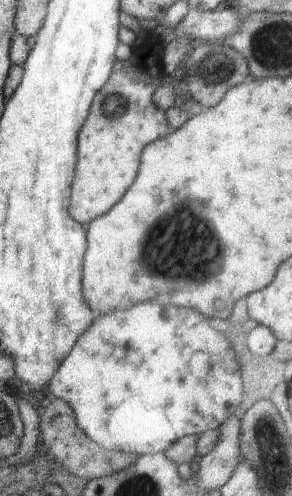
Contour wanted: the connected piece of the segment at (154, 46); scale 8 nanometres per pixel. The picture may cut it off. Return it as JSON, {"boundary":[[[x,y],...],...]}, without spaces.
{"boundary":[[[148,38],[140,46],[132,44],[132,56],[126,60],[116,61],[108,82],[96,92],[92,102],[92,116],[96,118],[98,126],[86,126],[86,120],[78,134],[78,164],[72,181],[72,196],[70,214],[81,225],[88,224],[91,220],[106,214],[119,200],[122,194],[130,188],[134,178],[140,170],[140,152],[146,144],[150,144],[159,138],[164,138],[171,133],[165,111],[154,104],[153,94],[161,85],[163,74],[164,55],[163,44],[158,40]]]}

